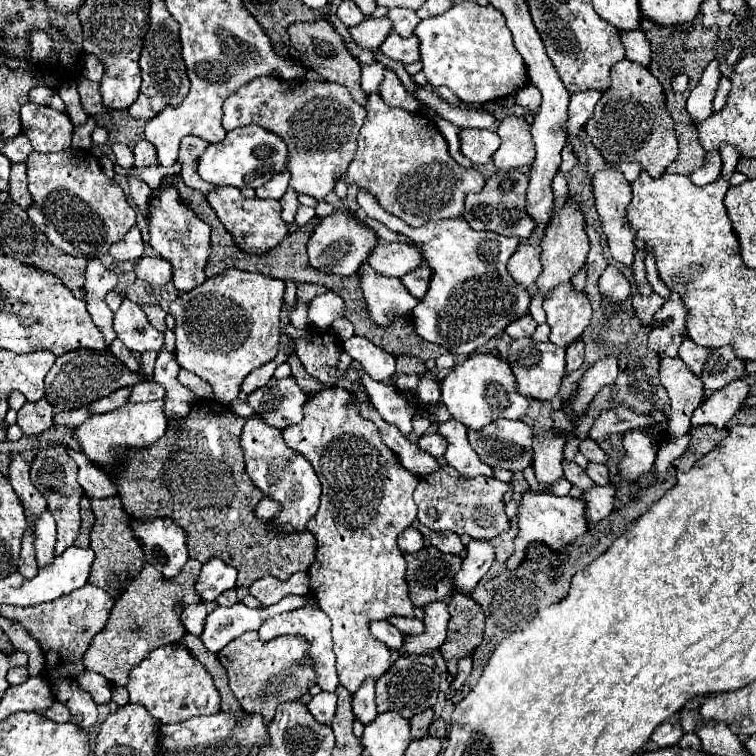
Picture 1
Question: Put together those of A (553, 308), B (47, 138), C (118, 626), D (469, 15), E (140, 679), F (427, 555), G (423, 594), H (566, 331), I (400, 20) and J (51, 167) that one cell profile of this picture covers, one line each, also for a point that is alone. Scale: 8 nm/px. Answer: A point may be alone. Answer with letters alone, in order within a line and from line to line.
A H
B
C
D
E
F G
I
J

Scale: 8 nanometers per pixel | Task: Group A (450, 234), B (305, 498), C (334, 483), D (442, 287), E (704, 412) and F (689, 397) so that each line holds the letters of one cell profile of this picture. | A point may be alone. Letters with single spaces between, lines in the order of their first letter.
A D
B
C
E
F

